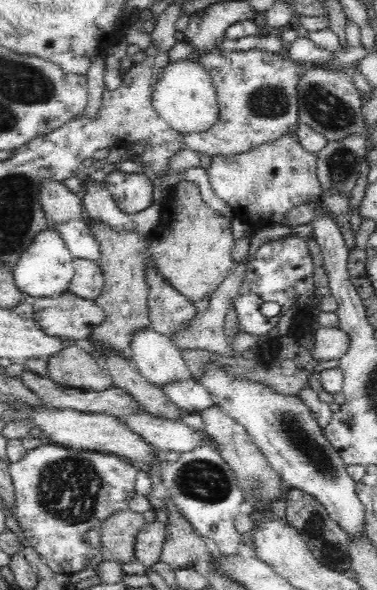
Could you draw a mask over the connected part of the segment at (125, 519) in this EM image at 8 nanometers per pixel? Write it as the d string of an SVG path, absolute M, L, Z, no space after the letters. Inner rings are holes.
M133 511L113 513L101 527L101 549L104 559L120 564L135 561L135 537L145 526L142 514Z

